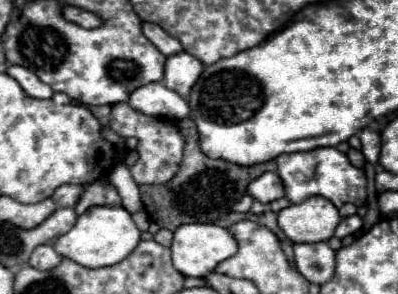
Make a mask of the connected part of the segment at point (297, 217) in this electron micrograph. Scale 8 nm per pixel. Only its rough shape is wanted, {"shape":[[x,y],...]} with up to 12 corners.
{"shape":[[325,197],[279,211],[293,243],[329,241],[339,221]]}

